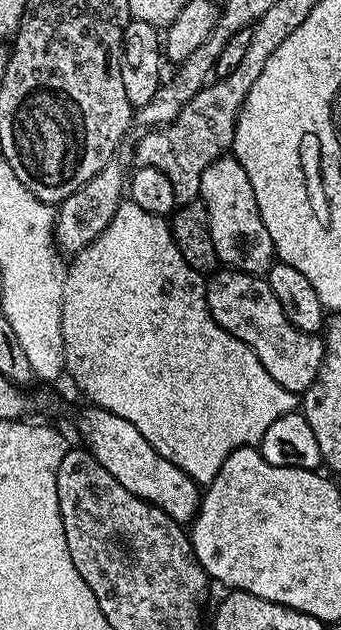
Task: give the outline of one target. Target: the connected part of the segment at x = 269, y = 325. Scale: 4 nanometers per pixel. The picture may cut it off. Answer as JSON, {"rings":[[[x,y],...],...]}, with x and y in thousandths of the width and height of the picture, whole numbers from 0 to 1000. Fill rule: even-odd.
{"rings":[[[654,425],[622,433],[601,452],[625,508],[636,508],[636,514],[660,521],[660,527],[695,533],[695,540],[718,544],[748,560],[754,571],[765,571],[777,590],[789,590],[789,597],[801,597],[801,603],[812,603],[824,616],[853,625],[886,627],[891,619],[918,611],[947,581],[953,544],[935,530],[897,530],[848,514],[780,440]]]}

